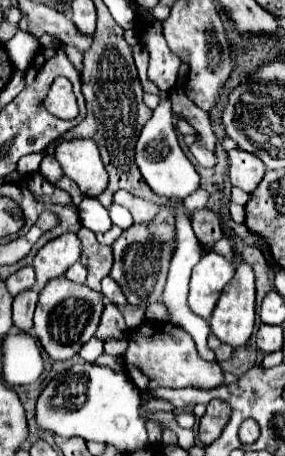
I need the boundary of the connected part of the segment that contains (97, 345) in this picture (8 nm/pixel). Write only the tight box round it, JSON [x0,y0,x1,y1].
[79,336,103,362]

